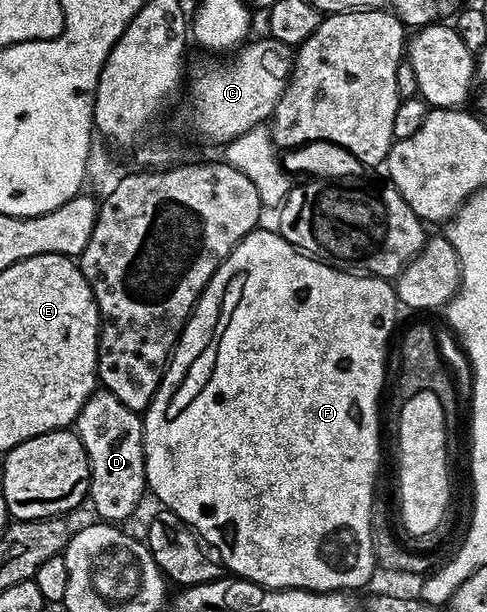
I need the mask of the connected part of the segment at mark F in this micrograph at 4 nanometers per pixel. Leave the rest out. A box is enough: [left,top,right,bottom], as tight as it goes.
[142,228,400,592]

